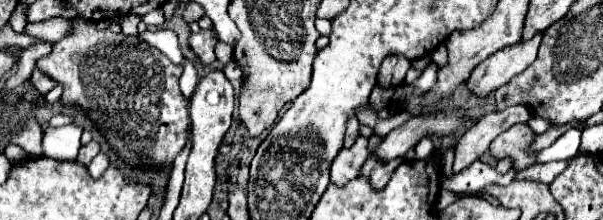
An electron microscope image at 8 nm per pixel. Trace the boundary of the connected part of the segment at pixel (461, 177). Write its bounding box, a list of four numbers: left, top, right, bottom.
[442,161,514,193]

